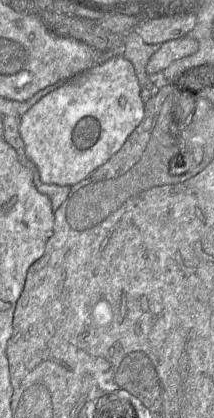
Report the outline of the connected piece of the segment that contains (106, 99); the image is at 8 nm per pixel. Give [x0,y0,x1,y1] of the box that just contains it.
[20,55,144,187]

